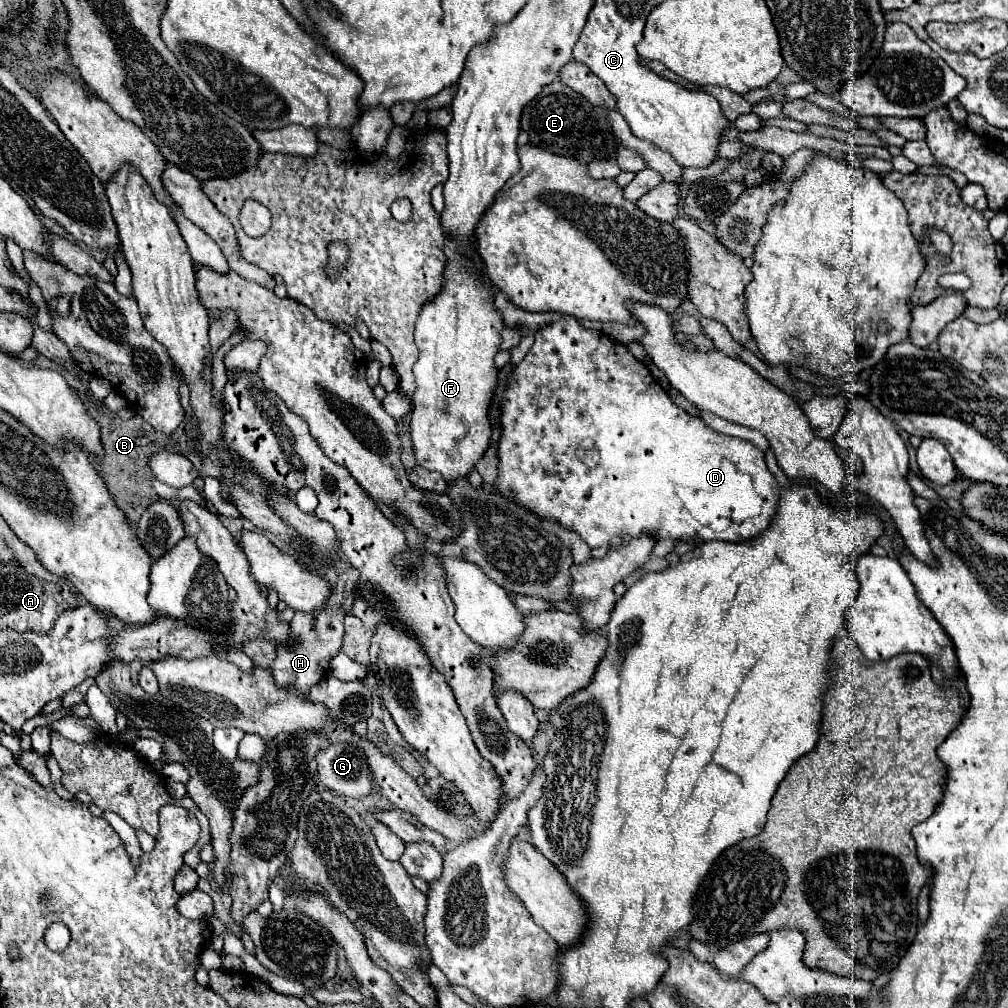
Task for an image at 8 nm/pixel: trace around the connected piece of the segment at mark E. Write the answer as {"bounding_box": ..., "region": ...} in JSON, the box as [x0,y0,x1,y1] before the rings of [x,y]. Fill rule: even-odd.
{"bounding_box":[520,81,618,163],"region":[[[560,81],[546,85],[536,95],[536,99],[532,99],[524,107],[520,127],[522,131],[528,133],[530,145],[546,151],[554,151],[554,155],[572,157],[582,163],[616,159],[618,141],[610,129],[610,123],[594,105],[588,103],[588,99],[584,99],[580,93],[572,91],[568,85]],[[608,151],[610,151],[610,157],[608,157]]]}

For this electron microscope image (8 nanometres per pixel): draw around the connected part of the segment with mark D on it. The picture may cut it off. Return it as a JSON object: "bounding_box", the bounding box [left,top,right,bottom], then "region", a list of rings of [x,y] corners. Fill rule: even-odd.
{"bounding_box":[494,315,780,549],"region":[[[566,315],[562,321],[552,323],[548,327],[539,330],[535,340],[524,357],[522,363],[515,367],[511,381],[504,391],[504,401],[500,403],[500,425],[502,425],[502,437],[498,443],[498,479],[494,483],[496,491],[502,495],[512,495],[522,507],[536,513],[540,519],[554,521],[582,537],[582,541],[590,549],[598,547],[612,547],[616,537],[640,537],[640,535],[652,535],[656,541],[672,539],[672,541],[692,541],[692,543],[704,543],[704,541],[728,541],[728,543],[744,543],[768,529],[776,517],[778,511],[778,499],[780,499],[780,485],[774,479],[774,475],[768,471],[764,461],[764,451],[756,445],[714,433],[708,429],[702,419],[692,417],[678,405],[674,405],[668,397],[668,393],[656,383],[656,379],[650,375],[646,365],[642,365],[638,359],[632,357],[632,353],[618,341],[610,339],[602,331],[584,329],[574,317]]]}

